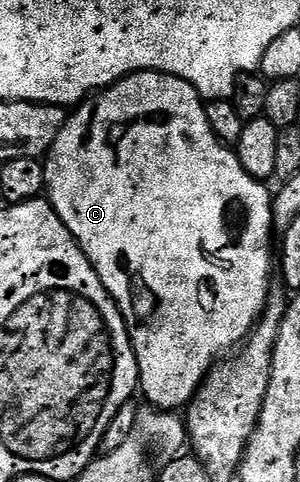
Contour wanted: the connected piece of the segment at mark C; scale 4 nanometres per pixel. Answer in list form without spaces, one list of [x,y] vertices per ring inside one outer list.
[[[131,73],[116,81],[109,89],[80,102],[69,112],[68,121],[58,131],[54,147],[42,165],[47,200],[80,245],[80,250],[90,259],[98,279],[114,299],[118,311],[128,328],[130,343],[138,359],[140,372],[139,392],[149,406],[165,411],[180,411],[192,401],[196,390],[204,384],[204,378],[217,364],[219,353],[243,346],[253,329],[256,328],[264,309],[268,305],[268,294],[274,277],[274,241],[272,245],[272,202],[273,194],[268,185],[256,180],[242,167],[235,152],[214,135],[210,119],[206,119],[206,102],[200,93],[186,79],[165,73]]]

